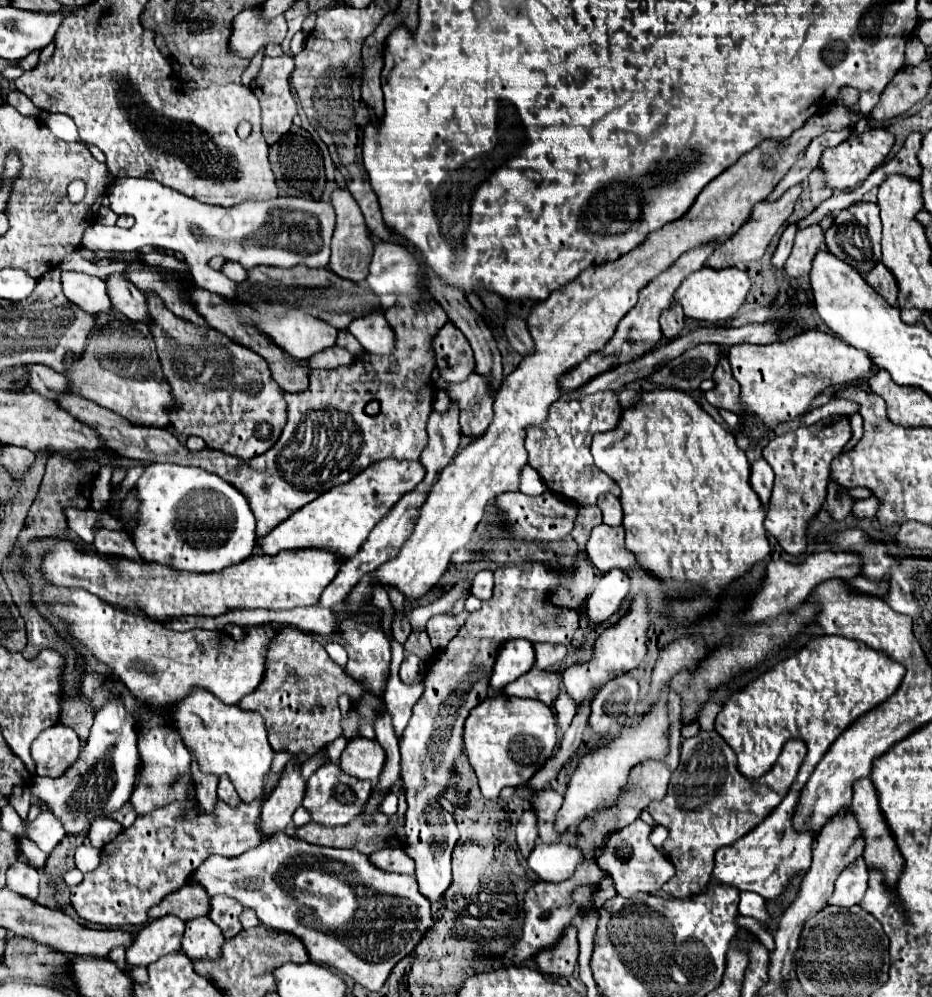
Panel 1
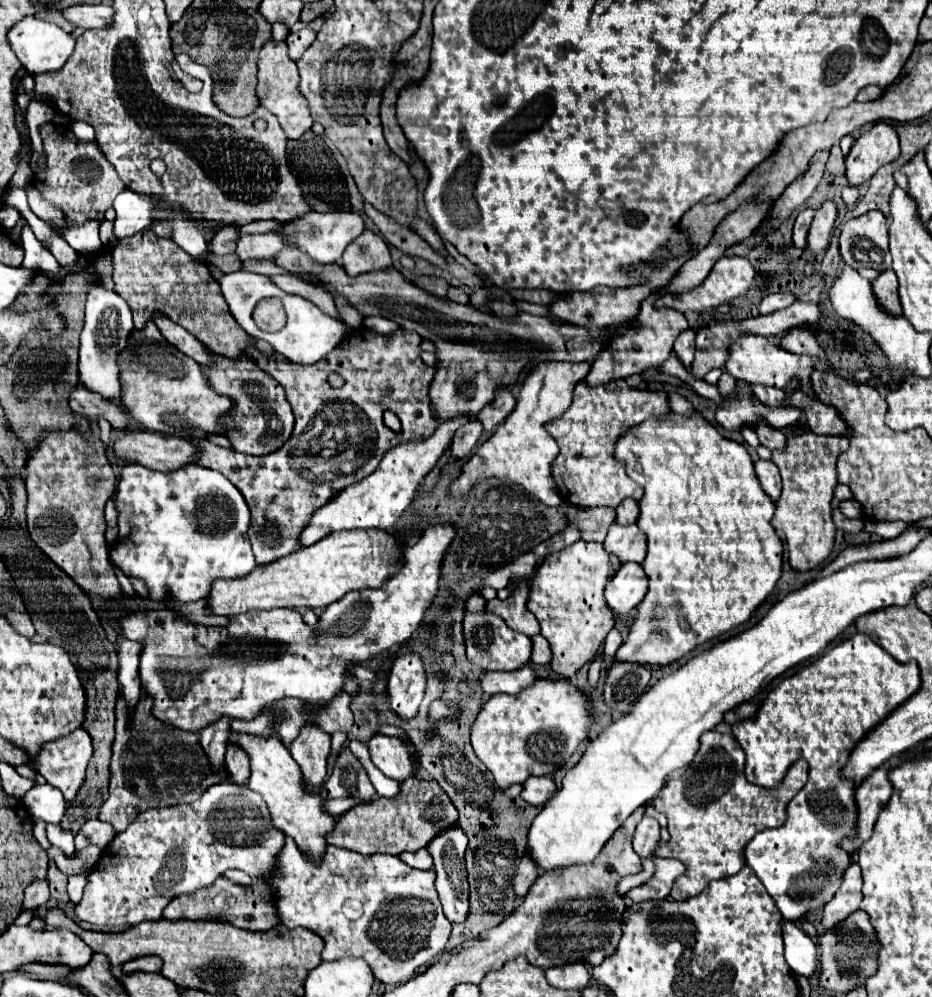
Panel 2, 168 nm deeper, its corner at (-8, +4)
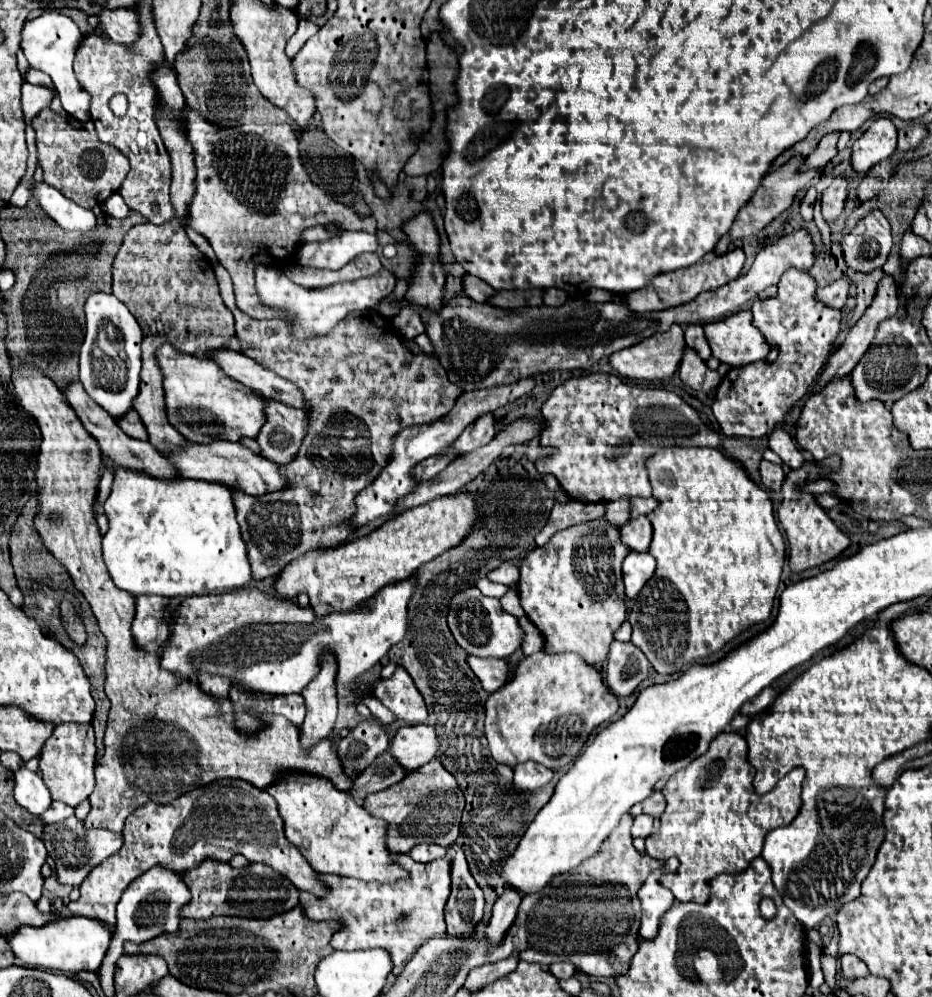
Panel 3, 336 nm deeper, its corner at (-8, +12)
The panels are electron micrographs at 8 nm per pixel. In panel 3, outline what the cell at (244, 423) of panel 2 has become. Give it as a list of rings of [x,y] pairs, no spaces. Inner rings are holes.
[[[265,399],[265,425],[261,435],[257,435],[261,455],[275,463],[291,461],[305,435],[305,425],[303,411],[293,411],[293,407],[285,407],[275,399]]]

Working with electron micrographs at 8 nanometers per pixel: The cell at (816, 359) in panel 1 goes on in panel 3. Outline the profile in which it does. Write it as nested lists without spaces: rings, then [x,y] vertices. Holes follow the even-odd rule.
[[[739,311],[715,323],[705,325],[713,357],[731,367],[745,367],[749,363],[767,359],[769,345],[757,327],[753,327],[751,311]]]

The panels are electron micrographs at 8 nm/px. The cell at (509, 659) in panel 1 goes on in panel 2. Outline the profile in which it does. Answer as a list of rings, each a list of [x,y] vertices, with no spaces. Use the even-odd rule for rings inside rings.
[[[487,611],[465,613],[463,637],[465,637],[467,659],[483,671],[515,671],[517,667],[529,665],[531,661],[531,649],[533,649],[531,639],[519,631],[509,629],[499,615],[491,615]]]

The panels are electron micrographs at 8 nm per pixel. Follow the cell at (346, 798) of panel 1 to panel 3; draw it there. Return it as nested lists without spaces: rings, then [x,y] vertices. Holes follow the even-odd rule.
[[[363,721],[351,729],[347,737],[343,737],[337,745],[337,755],[345,775],[355,779],[389,747],[389,737],[375,721]]]

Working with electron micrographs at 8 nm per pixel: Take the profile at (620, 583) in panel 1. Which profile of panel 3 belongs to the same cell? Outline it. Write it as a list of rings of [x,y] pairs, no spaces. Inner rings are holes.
[[[631,551],[623,561],[623,583],[625,583],[625,597],[633,599],[643,589],[643,585],[655,573],[655,559],[649,553]]]

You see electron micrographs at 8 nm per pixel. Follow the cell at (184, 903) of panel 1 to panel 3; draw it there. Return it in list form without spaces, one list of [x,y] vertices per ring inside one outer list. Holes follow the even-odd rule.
[[[205,861],[199,867],[191,869],[189,873],[185,873],[185,885],[189,887],[189,891],[217,891],[217,903],[211,903],[207,897],[195,895],[183,909],[181,909],[181,917],[189,917],[189,919],[205,919],[211,915],[235,915],[235,917],[251,917],[251,919],[263,919],[269,915],[279,915],[281,911],[289,911],[295,905],[299,905],[299,889],[289,883],[285,877],[281,877],[279,873],[275,873],[271,867],[267,865],[249,865],[245,869],[233,869],[229,863],[215,863],[215,861]],[[237,877],[269,877],[269,885],[259,885],[259,887],[251,887],[247,883],[237,883]]]

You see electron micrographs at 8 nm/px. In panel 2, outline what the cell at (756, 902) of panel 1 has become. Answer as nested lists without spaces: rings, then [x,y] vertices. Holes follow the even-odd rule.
[[[783,921],[783,941],[785,941],[785,959],[793,973],[811,979],[819,963],[817,943],[789,921]]]

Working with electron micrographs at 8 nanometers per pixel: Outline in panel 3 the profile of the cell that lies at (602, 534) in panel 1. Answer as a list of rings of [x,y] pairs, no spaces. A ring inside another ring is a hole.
[[[645,515],[637,517],[637,519],[631,519],[629,523],[625,523],[621,529],[619,529],[619,535],[621,535],[621,541],[631,547],[633,551],[647,551],[649,549],[649,543],[651,543],[651,535],[653,535],[653,529],[651,529],[651,523]]]

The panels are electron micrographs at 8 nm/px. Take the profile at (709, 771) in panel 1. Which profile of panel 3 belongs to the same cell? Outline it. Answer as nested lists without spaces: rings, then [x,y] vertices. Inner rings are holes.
[[[721,733],[713,743],[709,745],[709,751],[689,767],[677,771],[669,783],[661,789],[667,809],[661,815],[661,827],[655,835],[649,835],[645,839],[647,853],[655,859],[669,859],[677,857],[679,859],[679,869],[671,875],[661,877],[661,885],[671,889],[677,901],[699,901],[705,903],[709,899],[709,883],[717,873],[739,873],[743,871],[755,857],[761,855],[763,839],[765,835],[781,825],[787,825],[799,811],[801,807],[801,789],[805,769],[795,767],[783,779],[779,780],[774,789],[764,795],[759,795],[753,789],[753,777],[755,769],[747,763],[747,743],[739,733]]]

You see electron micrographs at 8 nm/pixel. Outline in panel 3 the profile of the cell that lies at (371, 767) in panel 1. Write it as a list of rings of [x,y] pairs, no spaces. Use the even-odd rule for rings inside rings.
[[[407,725],[397,729],[387,751],[405,771],[415,771],[435,757],[437,747],[437,733],[431,725]]]

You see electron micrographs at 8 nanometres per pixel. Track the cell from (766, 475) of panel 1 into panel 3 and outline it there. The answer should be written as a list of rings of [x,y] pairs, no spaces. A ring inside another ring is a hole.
[[[761,461],[759,465],[759,475],[761,475],[761,483],[769,489],[769,491],[781,491],[781,483],[785,479],[785,473],[783,473],[783,467],[781,465],[775,465],[771,461]]]

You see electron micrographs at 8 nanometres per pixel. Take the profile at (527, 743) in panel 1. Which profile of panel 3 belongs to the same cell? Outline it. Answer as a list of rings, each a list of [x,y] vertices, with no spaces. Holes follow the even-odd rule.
[[[539,651],[535,655],[529,655],[521,659],[517,671],[513,677],[495,693],[489,695],[485,701],[485,737],[491,757],[497,763],[515,767],[517,763],[525,761],[537,761],[551,771],[559,771],[569,767],[587,737],[595,727],[609,721],[619,709],[617,697],[607,689],[603,683],[601,673],[587,665],[579,655],[575,653],[561,653],[561,655],[547,655],[545,651]]]

